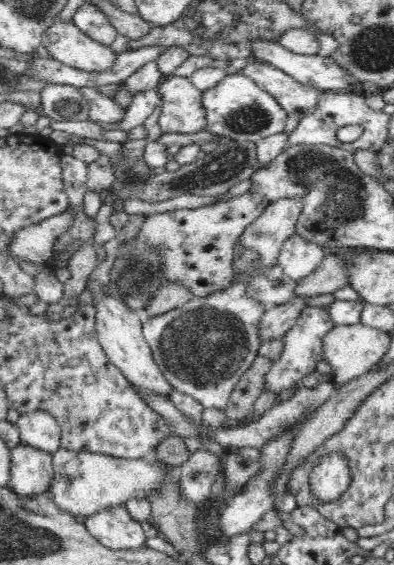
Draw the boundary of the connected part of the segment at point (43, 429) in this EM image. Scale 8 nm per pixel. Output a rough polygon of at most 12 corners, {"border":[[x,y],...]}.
{"border":[[45,410],[22,413],[17,442],[51,454],[61,427]]}

